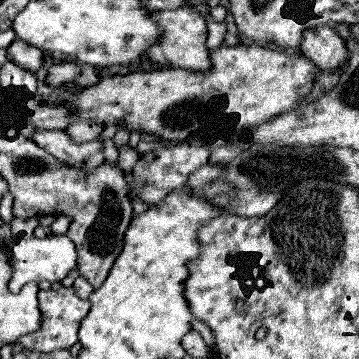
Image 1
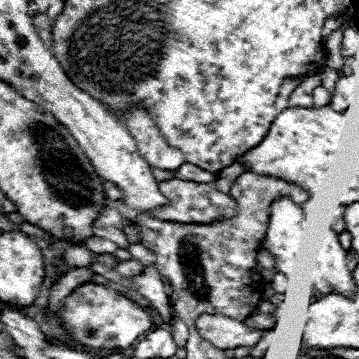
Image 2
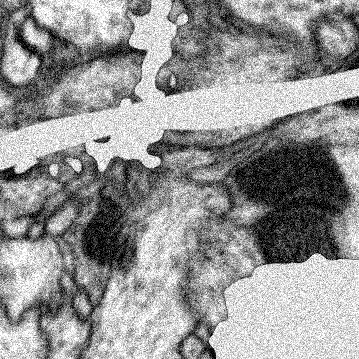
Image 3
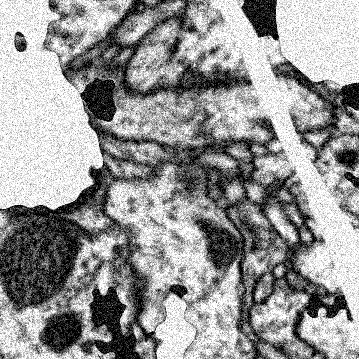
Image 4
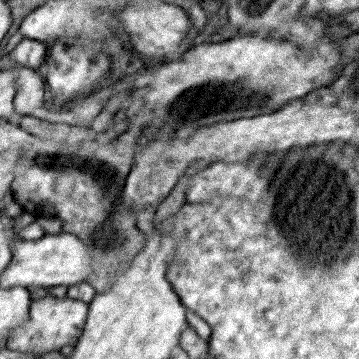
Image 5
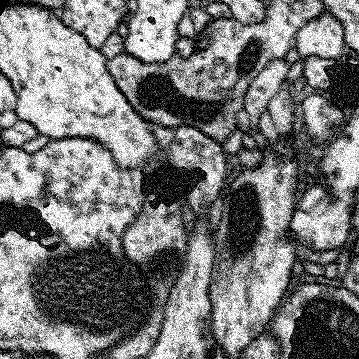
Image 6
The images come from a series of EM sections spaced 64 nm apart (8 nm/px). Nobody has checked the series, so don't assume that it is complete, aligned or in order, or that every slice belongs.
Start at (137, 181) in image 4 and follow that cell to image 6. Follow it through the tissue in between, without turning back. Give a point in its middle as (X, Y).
(62, 87)

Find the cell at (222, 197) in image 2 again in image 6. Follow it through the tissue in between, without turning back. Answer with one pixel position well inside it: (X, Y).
(197, 158)

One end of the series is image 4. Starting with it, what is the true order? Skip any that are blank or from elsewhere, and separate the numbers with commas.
4, 3, 1, 6, 5, 2

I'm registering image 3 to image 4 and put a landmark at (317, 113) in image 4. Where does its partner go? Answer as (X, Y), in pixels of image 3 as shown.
(36, 108)

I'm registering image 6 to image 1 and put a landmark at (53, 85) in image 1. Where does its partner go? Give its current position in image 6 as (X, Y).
(313, 104)

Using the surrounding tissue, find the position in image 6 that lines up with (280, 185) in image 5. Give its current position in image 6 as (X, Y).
(137, 271)

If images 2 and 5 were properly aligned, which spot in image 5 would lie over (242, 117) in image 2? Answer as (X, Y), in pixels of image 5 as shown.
(197, 274)

